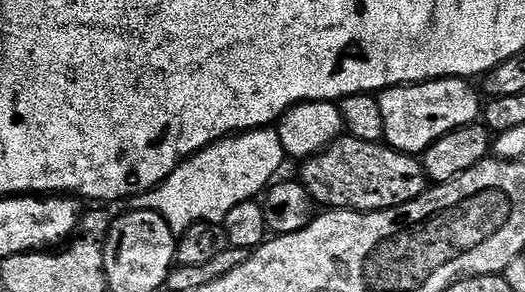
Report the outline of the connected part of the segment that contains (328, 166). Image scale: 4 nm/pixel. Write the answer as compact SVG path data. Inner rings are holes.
M344 136L328 146L321 154L314 158L308 158L302 163L303 175L301 181L303 187L311 194L312 203L323 205L323 208L333 210L391 210L395 206L404 206L413 200L417 200L425 193L429 186L427 171L418 157L402 154L399 150L393 150L386 144L378 142L366 142L350 136Z

